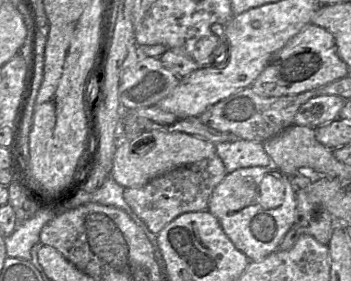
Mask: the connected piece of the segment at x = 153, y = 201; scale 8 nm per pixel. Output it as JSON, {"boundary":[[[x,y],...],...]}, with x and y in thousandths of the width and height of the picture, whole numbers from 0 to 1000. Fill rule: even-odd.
{"boundary":[[[613,548],[476,609],[396,669],[353,669],[350,701],[422,811],[436,829],[450,833],[513,762],[593,744],[595,708],[610,669],[638,637],[644,619],[632,566]]]}

